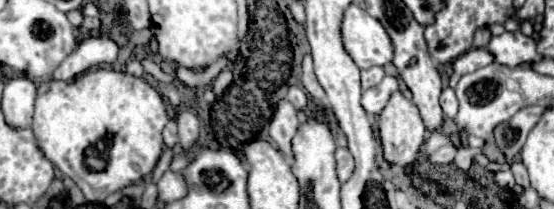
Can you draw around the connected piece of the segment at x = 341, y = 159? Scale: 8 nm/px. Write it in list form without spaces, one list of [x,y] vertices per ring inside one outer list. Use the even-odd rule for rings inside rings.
[[[337,147],[335,149],[335,163],[337,163],[337,179],[341,181],[341,183],[345,183],[349,177],[351,177],[351,173],[353,173],[353,157],[349,155],[349,151],[345,151],[343,147]]]

